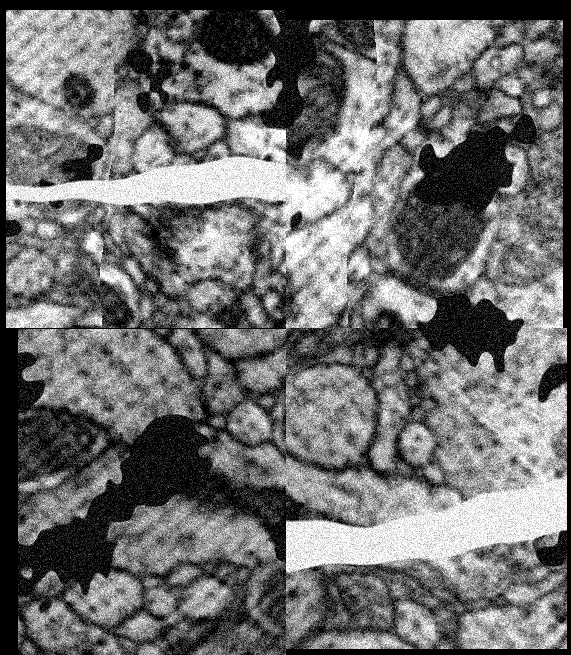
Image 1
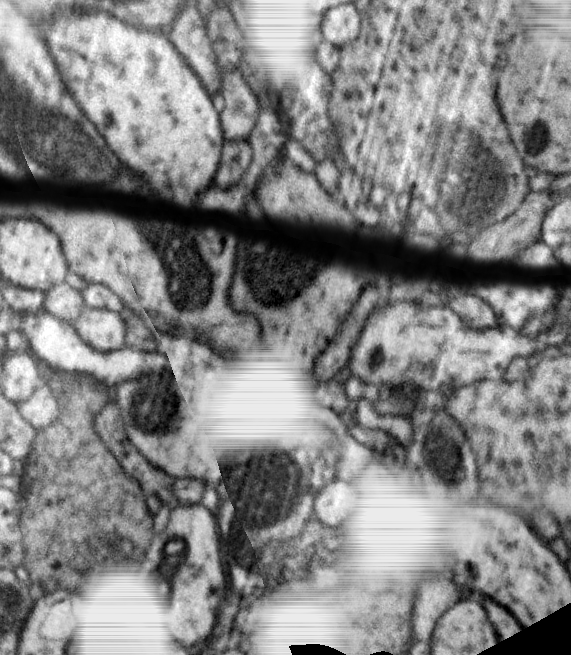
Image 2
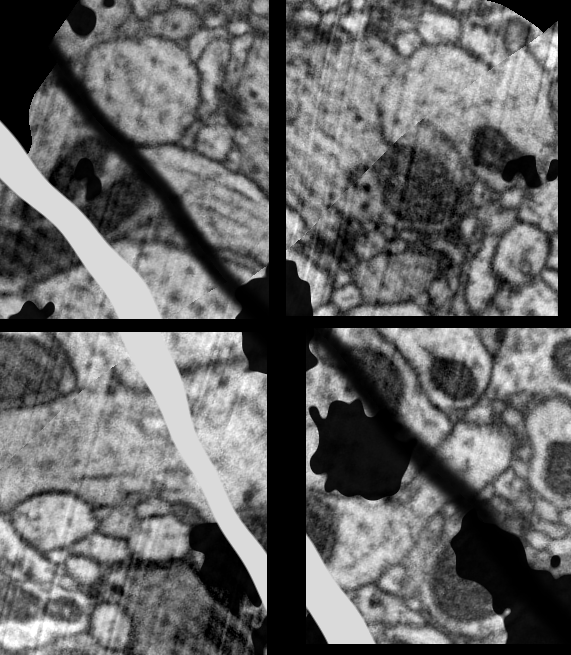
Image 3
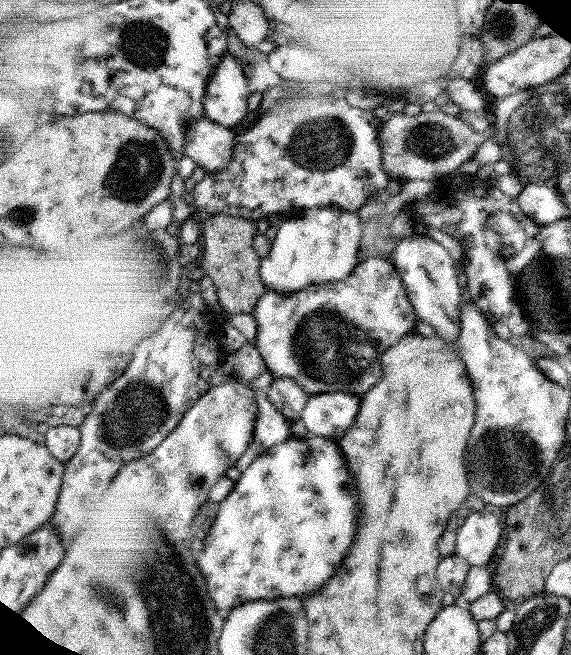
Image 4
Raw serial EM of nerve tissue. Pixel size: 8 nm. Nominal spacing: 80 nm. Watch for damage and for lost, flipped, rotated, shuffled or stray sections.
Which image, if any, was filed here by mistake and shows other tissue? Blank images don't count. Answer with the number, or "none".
none

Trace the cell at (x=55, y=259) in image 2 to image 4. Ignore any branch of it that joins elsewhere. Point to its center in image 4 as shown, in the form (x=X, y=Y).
(x=451, y=641)

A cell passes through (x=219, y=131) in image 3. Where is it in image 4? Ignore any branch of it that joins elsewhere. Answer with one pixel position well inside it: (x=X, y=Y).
(x=61, y=441)

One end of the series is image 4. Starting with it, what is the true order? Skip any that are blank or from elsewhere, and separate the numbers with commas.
4, 3, 1, 2

